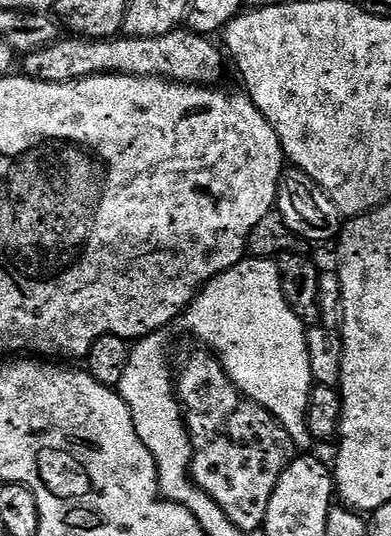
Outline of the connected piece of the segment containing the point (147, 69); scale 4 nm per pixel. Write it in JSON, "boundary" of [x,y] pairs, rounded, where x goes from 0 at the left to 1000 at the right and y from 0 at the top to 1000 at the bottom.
{"boundary":[[[458,52],[396,71],[304,67],[235,78],[197,67],[171,69],[64,103],[54,136],[113,157],[174,157],[248,138],[343,138],[353,146],[422,146],[499,160],[547,160],[568,146],[565,91],[545,86],[535,69],[501,63],[483,52]]]}

